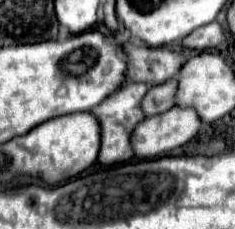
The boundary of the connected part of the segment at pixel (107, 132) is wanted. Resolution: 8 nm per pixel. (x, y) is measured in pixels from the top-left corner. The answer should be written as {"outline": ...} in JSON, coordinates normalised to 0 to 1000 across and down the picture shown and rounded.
{"outline":[[[545,354],[383,485],[426,537],[426,659],[417,659],[426,721],[494,721],[494,712],[528,712],[562,694],[562,633],[545,607],[553,607],[570,546],[613,520],[613,493],[596,485],[596,441],[621,415],[621,397],[630,397],[621,371]]]}

